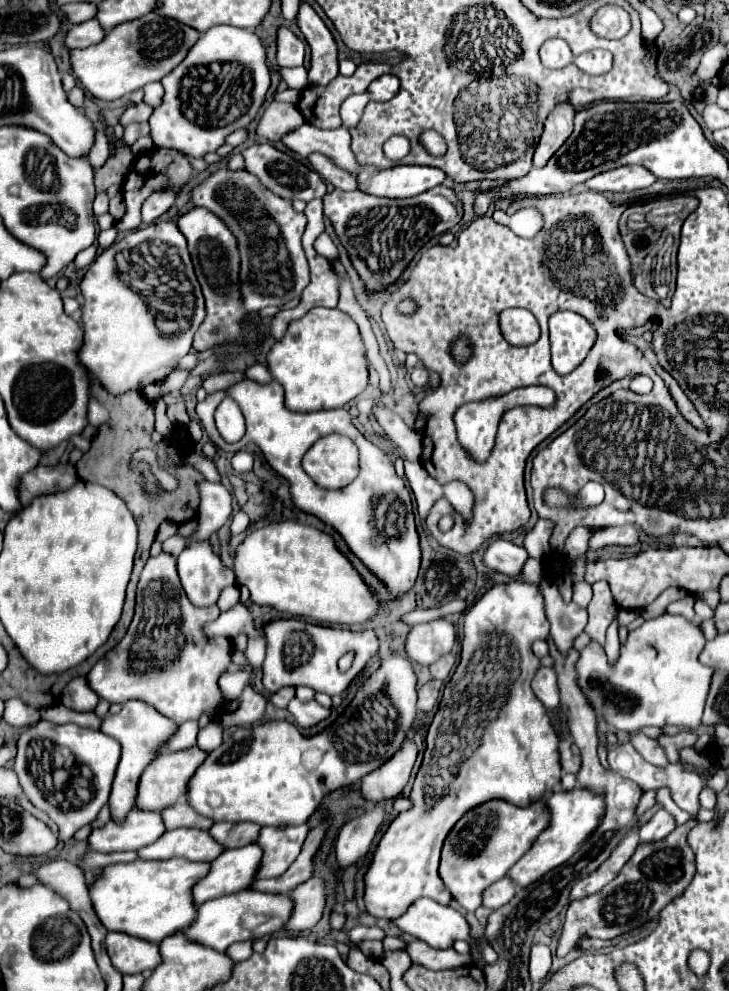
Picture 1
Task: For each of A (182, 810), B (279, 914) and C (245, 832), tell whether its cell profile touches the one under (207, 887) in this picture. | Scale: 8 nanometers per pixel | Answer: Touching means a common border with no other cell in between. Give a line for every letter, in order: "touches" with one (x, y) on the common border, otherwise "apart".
A: apart
B: touches (223, 895)
C: touches (239, 847)

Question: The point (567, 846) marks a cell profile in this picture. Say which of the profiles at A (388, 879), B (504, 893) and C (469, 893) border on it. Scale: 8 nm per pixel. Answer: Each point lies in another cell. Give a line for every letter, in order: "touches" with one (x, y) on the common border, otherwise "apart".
A: touches (551, 792)
B: touches (512, 882)
C: touches (535, 838)

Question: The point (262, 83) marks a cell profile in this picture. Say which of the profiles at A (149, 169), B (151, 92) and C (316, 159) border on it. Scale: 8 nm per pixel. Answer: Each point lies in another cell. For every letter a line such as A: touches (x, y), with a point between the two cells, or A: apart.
A: touches (171, 148)
B: touches (163, 95)
C: apart

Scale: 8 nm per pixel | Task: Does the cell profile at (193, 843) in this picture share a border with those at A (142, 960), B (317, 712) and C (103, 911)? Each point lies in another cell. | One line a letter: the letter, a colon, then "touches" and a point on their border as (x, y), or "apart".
A: apart
B: apart
C: touches (173, 857)

